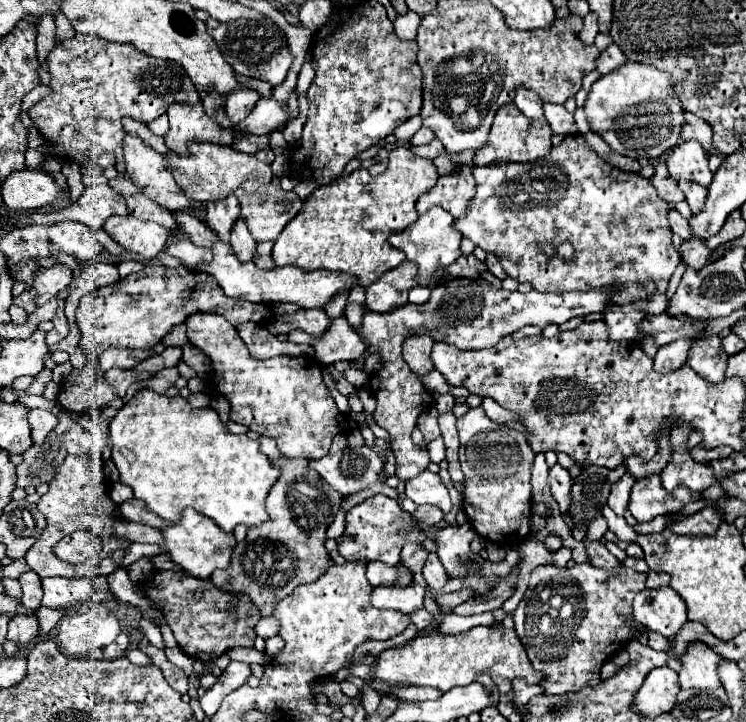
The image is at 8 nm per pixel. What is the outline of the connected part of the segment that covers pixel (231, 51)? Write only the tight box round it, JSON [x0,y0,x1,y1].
[207,17,293,87]

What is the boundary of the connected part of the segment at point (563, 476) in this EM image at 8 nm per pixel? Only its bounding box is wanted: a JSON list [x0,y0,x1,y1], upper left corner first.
[549,463,573,529]

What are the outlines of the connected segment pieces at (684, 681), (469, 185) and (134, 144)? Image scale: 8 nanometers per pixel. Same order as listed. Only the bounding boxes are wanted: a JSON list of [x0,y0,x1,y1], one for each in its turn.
[[679,641,723,689],[417,165,475,219],[123,133,193,211]]

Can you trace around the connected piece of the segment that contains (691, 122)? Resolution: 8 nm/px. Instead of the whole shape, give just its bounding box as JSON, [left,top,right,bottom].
[681,113,713,153]

